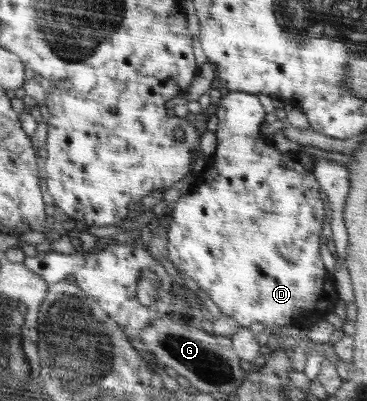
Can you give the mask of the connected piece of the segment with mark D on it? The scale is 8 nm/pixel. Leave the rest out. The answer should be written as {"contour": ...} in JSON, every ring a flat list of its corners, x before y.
{"contour":[[227,92,223,94,222,99,217,104,218,110,215,112,218,127,215,132,218,146,212,158,209,160,208,166,201,174,201,179,196,185,196,188,184,195,176,203,170,214,170,222,168,227,168,242,169,250,168,258,176,269,184,272,186,276,192,276,189,282,198,284,200,288,207,292,210,300,220,308,220,312,224,316,233,318,242,327,249,327,256,322,262,323,266,327,284,327,301,325,304,328,310,328,316,322,324,320,328,312,332,311,334,305,339,300,336,291,336,283,334,282,334,274,328,272,324,268,324,263,319,253,319,238,323,230,322,217,325,214,322,199,320,199,320,186,313,171,304,167,297,159,296,153,280,152,273,146,268,146,262,138,260,125,265,121,267,115,264,111,264,106,256,95,246,92]]}

